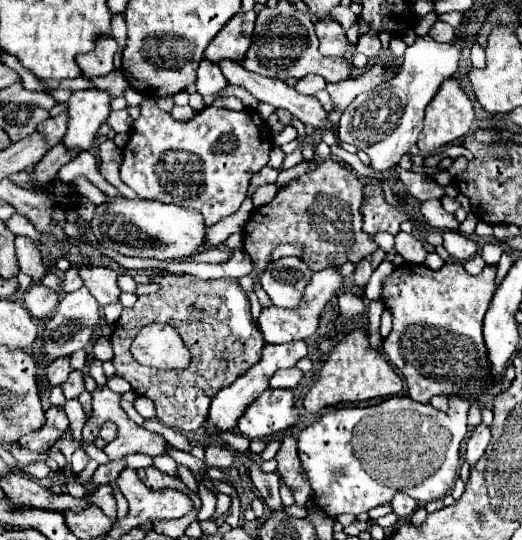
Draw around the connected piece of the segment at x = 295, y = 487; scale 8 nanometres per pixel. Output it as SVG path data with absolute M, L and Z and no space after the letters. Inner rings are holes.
M287 436L283 438L281 450L275 456L279 464L281 480L293 490L295 502L303 504L311 498L311 484L307 484L307 474L303 472L303 466L299 466L299 454L297 454L297 440Z

